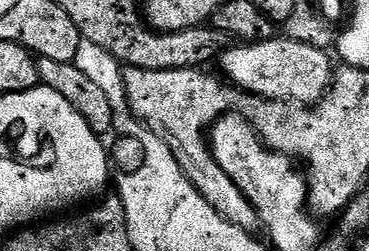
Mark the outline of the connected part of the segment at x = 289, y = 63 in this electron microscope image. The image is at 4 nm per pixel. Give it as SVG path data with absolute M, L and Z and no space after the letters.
M273 38L258 40L255 44L240 42L229 46L220 53L218 65L225 72L223 75L242 92L260 96L263 100L311 106L320 103L332 84L334 63L328 55L325 49L306 46L306 42Z

